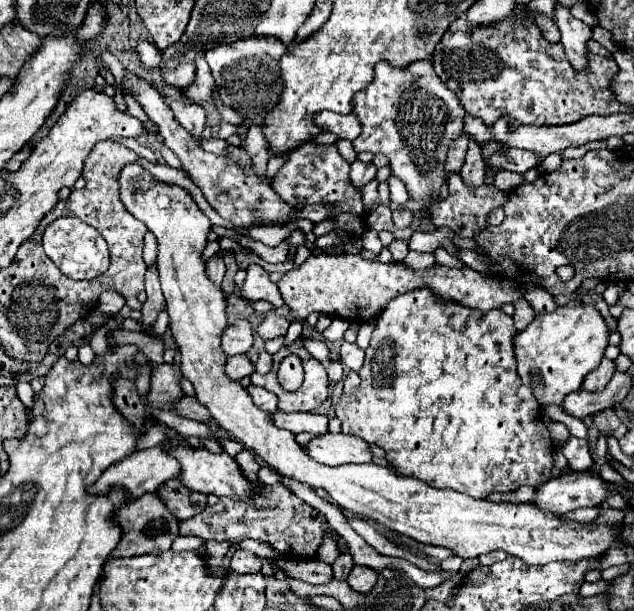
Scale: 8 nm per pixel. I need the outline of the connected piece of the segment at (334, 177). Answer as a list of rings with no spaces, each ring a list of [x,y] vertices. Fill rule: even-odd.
[[[304,143],[300,149],[294,149],[290,153],[288,161],[280,167],[276,177],[272,179],[274,191],[290,205],[308,205],[308,203],[338,203],[338,213],[356,213],[364,217],[360,193],[352,187],[350,177],[350,163],[346,163],[340,153],[336,151],[336,145],[314,145]]]

